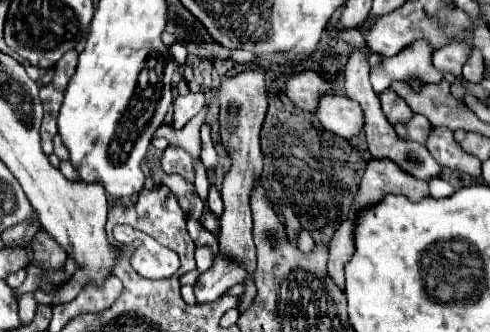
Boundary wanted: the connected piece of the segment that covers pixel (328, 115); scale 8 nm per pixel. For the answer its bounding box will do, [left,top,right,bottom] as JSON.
[316,95,364,139]

